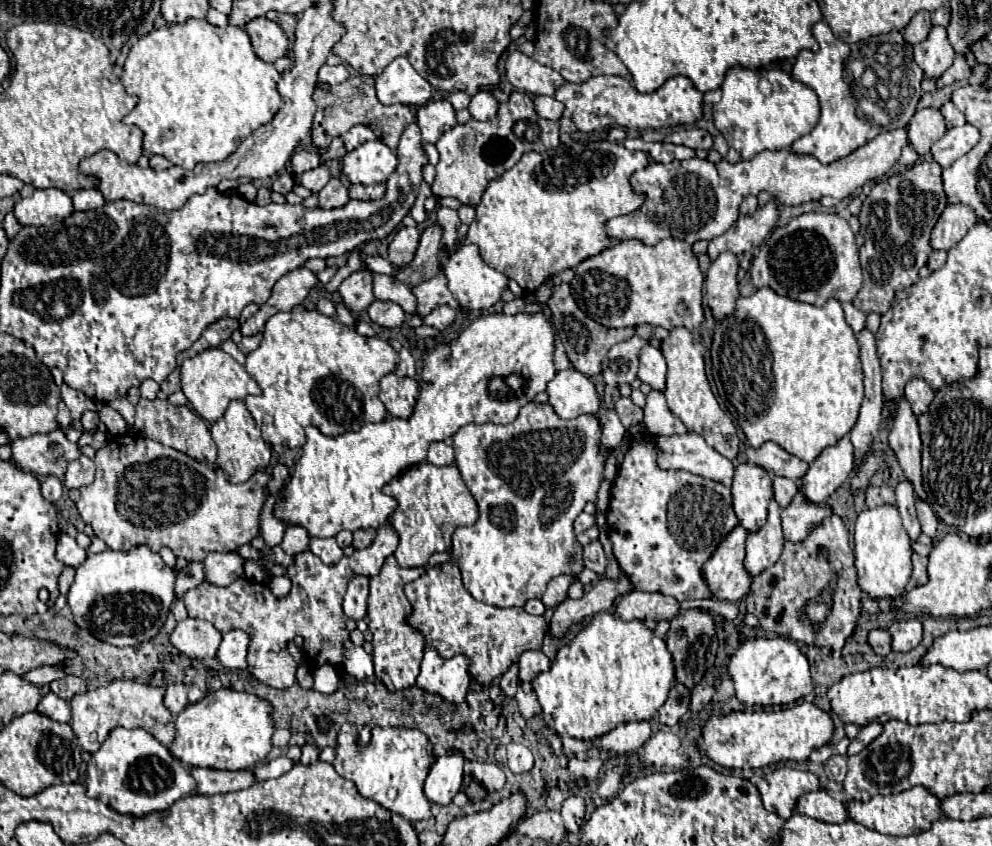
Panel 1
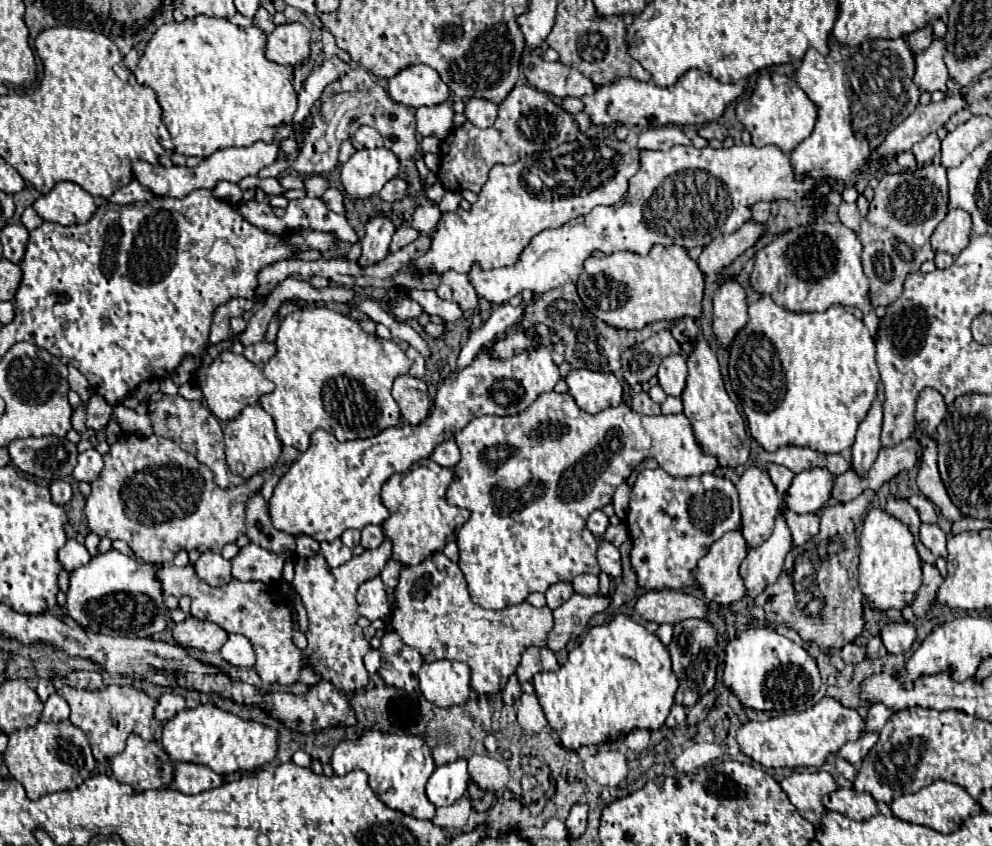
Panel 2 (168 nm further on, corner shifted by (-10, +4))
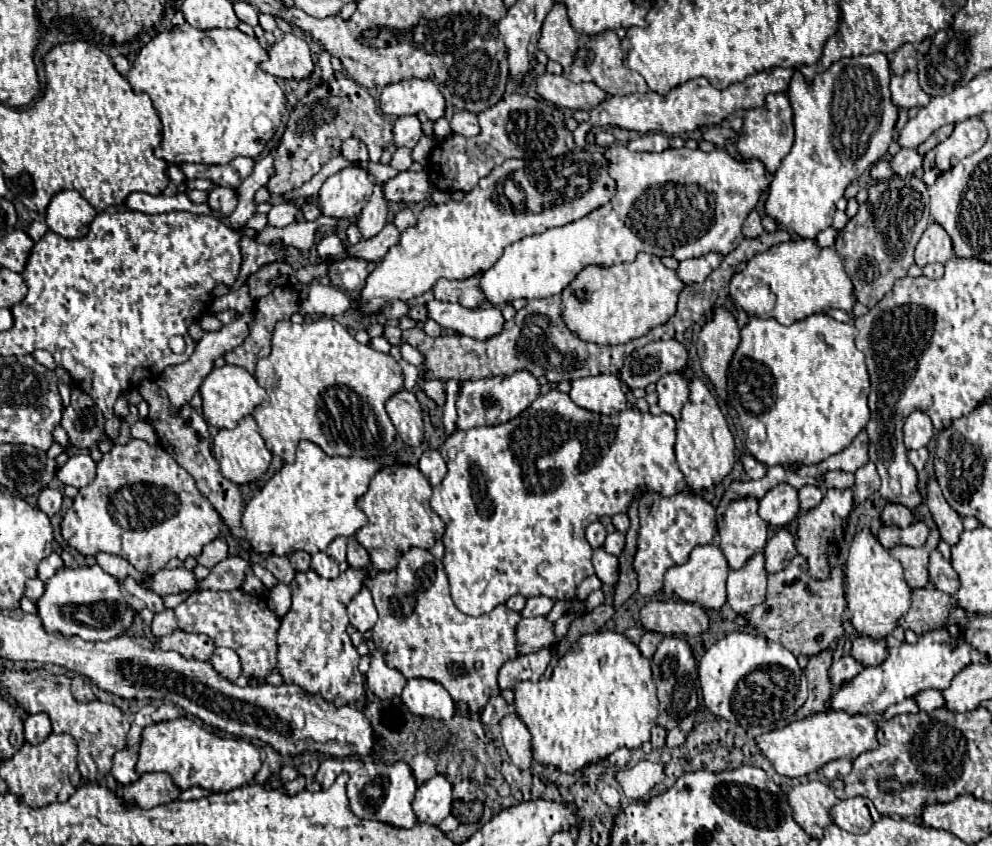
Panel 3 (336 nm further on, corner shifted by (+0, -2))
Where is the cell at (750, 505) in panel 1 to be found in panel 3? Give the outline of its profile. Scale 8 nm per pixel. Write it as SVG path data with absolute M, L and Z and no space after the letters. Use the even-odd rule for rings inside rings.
M737 498L729 504L719 526L719 548L729 568L739 570L755 554L765 550L767 522L757 514L757 498Z

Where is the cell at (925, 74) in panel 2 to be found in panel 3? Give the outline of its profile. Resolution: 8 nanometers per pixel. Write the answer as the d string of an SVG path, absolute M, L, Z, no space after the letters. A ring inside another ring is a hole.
M905 72L903 76L891 76L891 102L897 108L925 108L929 104L929 96L919 88L917 74Z

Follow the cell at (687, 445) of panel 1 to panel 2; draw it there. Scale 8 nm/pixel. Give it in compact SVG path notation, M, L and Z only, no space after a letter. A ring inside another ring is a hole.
M547 392L517 416L479 416L457 434L455 440L461 450L461 462L453 468L457 480L449 486L447 502L471 510L471 518L457 534L457 546L461 556L459 568L465 574L475 604L499 610L525 602L533 592L545 594L549 584L563 580L571 582L583 572L599 574L599 564L595 560L599 540L585 528L585 520L593 510L611 502L615 488L625 482L631 470L647 456L653 456L659 466L675 478L701 476L721 468L715 456L703 452L685 414L643 416L641 426L651 444L641 442L641 436L637 440L625 416L631 416L627 404L607 408L599 414L587 414L569 394Z

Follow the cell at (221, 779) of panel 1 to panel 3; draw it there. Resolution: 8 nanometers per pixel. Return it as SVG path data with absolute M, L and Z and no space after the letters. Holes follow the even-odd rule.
M141 774L137 782L123 786L121 798L125 798L125 802L137 802L141 808L153 808L173 802L179 792L169 774Z

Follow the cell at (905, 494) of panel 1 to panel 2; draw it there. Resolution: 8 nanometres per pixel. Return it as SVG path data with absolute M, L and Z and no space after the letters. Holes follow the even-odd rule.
M923 524L919 526L919 534L917 538L935 554L935 556L945 556L947 550L945 550L945 534L941 532L941 528L937 524Z

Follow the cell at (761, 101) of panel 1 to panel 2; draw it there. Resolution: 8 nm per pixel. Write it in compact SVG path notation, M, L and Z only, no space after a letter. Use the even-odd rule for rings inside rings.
M761 74L755 80L751 94L737 102L735 116L743 124L743 128L751 134L753 146L763 148L767 144L773 144L789 154L795 146L799 146L813 132L815 120L819 116L819 108L811 104L809 96L789 76Z

